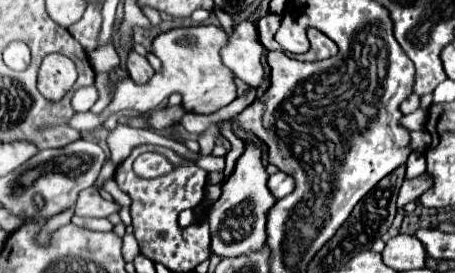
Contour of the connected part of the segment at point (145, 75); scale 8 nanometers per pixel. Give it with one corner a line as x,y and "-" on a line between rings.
130,51
127,56
127,71
129,71
129,77
137,83
137,85
143,85
147,83
151,77
153,77
153,67
149,65
149,61
136,53
135,51

